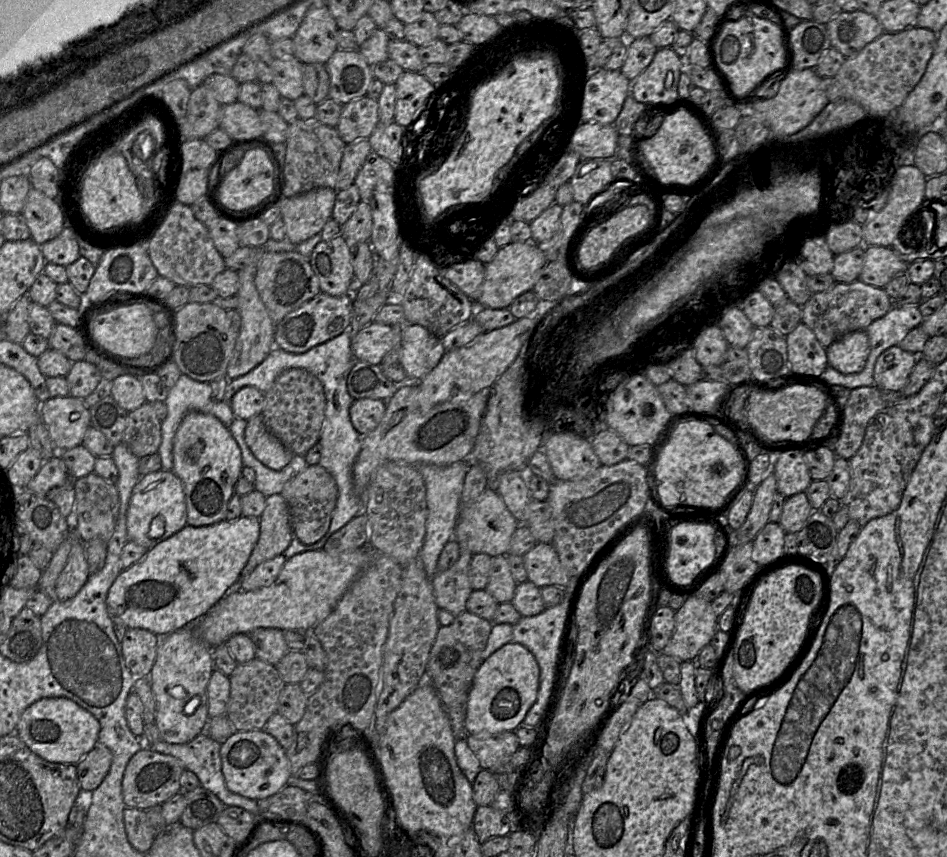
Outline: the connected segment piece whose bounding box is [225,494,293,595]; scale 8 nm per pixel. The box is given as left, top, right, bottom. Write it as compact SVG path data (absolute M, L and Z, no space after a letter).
M281 494L266 497L265 508L259 517L258 541L238 579L226 590L225 595L241 591L242 581L262 562L282 555L293 537L289 508Z

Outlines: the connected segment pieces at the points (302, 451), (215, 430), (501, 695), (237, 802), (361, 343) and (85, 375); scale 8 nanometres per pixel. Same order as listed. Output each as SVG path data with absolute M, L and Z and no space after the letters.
M291 368L283 371L264 393L261 416L269 432L289 451L305 456L319 440L325 407L326 397L320 380L305 369Z
M188 412L173 440L173 469L185 495L187 524L200 527L226 520L227 505L243 467L240 448L230 430L215 416Z
M511 641L491 654L477 670L468 693L465 728L468 735L515 731L536 701L540 669L534 655Z
M205 732L199 734L188 743L170 744L165 741L160 741L150 746L149 749L165 755L174 756L181 760L186 769L196 774L201 782L201 786L214 793L226 806L241 807L255 816L259 815L258 802L256 800L233 793L227 788L222 772L221 744Z
M372 321L352 338L351 349L356 360L379 365L398 340L401 343L401 325Z
M85 360L72 363L66 380L69 387L69 395L78 399L84 399L100 383L104 382L97 367Z

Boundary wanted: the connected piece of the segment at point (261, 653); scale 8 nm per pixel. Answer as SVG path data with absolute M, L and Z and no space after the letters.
M257 628L247 635L249 635L254 643L256 658L274 666L289 651L284 638L284 632L280 629Z

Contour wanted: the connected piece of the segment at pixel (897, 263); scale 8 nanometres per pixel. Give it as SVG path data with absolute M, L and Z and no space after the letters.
M865 246L859 279L866 284L884 288L893 277L906 272L908 265L891 247Z

